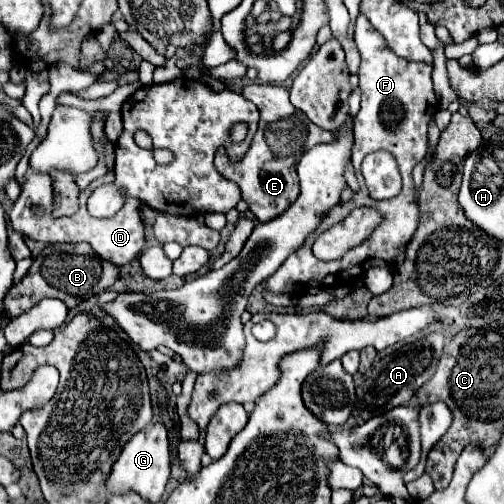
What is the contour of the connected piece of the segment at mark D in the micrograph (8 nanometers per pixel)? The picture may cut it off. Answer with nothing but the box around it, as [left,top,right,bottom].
[9,169,145,265]

